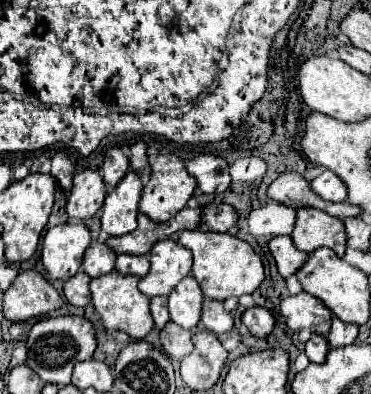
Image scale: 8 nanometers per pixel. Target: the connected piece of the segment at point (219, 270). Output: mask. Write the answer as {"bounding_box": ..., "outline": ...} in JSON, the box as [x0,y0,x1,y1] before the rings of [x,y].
{"bounding_box":[178,229,264,301],"outline":[[[194,229],[194,231],[182,231],[178,243],[192,251],[194,255],[192,275],[196,277],[204,297],[208,299],[224,301],[226,297],[240,297],[244,293],[254,293],[258,285],[264,281],[264,267],[260,257],[246,241],[234,235]]]}

